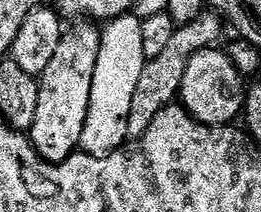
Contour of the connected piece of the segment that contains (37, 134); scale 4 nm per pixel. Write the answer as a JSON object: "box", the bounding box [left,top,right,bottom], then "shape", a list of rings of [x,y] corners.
{"box":[27,20,101,164],"shape":[[[81,20],[64,31],[59,40],[59,48],[55,48],[55,57],[51,64],[39,76],[39,104],[35,108],[35,124],[27,132],[27,137],[37,149],[39,157],[54,164],[67,160],[78,153],[83,124],[87,124],[87,108],[91,104],[91,80],[95,80],[95,64],[99,56],[101,30],[92,21]]]}

